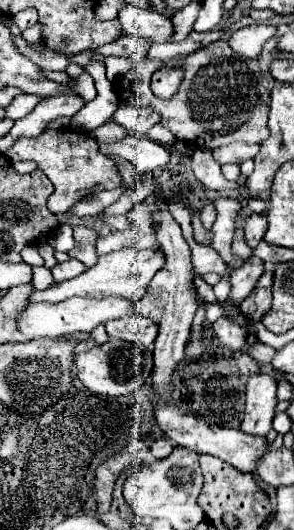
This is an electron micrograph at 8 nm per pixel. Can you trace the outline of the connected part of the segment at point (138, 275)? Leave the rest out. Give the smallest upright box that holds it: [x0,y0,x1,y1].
[27,248,163,304]

